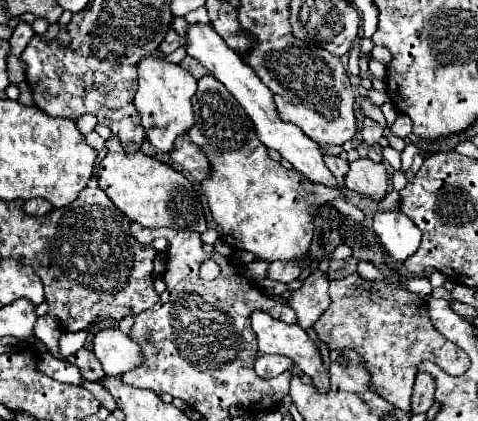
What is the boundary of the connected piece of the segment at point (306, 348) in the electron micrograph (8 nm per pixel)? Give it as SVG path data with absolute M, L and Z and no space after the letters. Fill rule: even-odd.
M253 312L251 314L251 326L257 334L257 342L259 342L259 354L285 354L289 356L307 376L313 378L313 384L319 392L325 392L329 388L329 374L321 362L321 354L315 346L315 342L307 336L307 332L299 326L299 324L285 324L281 320L275 320L273 316L269 316L267 312Z

